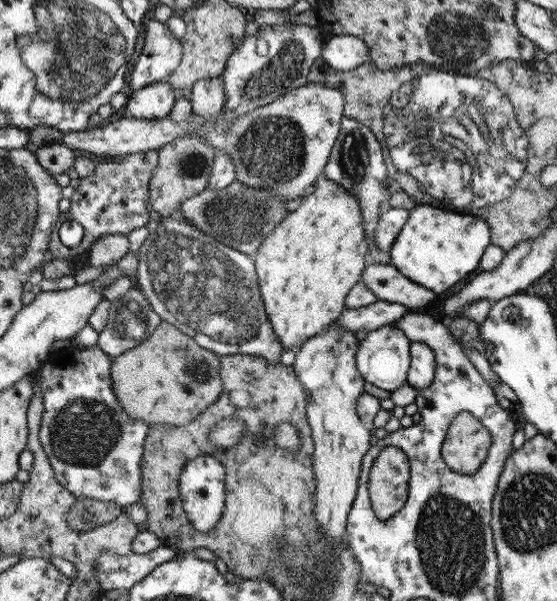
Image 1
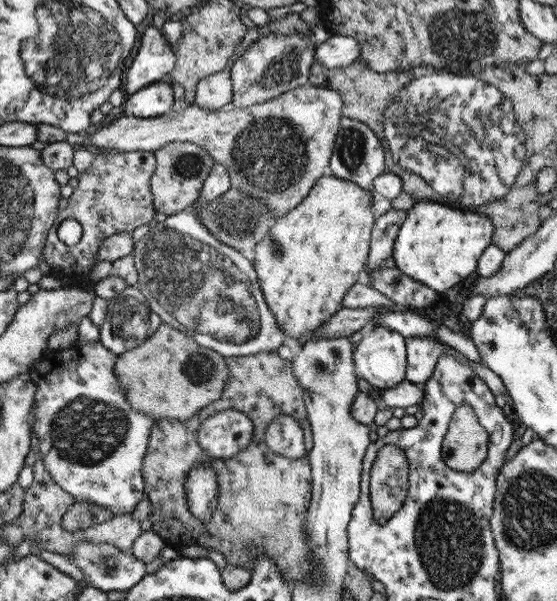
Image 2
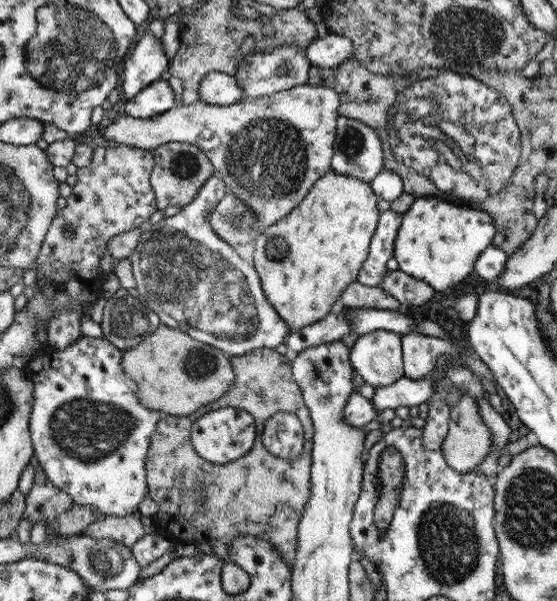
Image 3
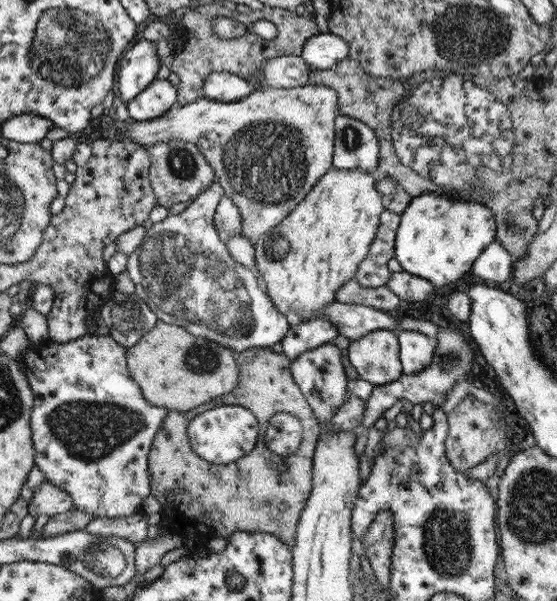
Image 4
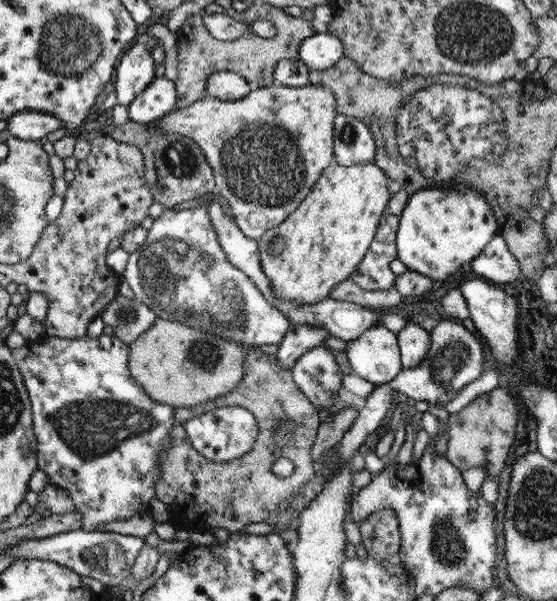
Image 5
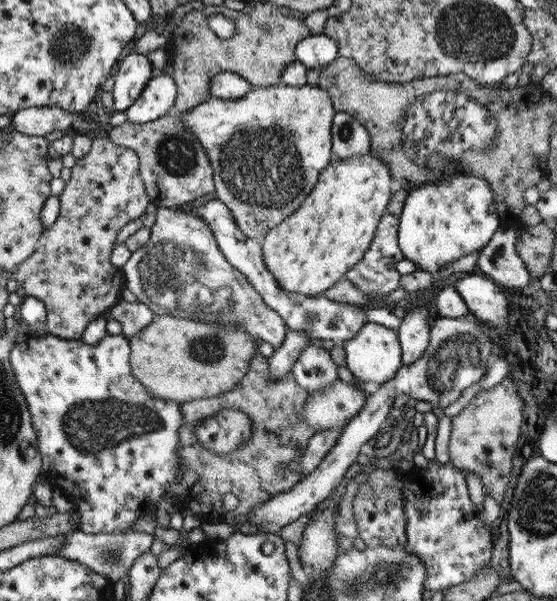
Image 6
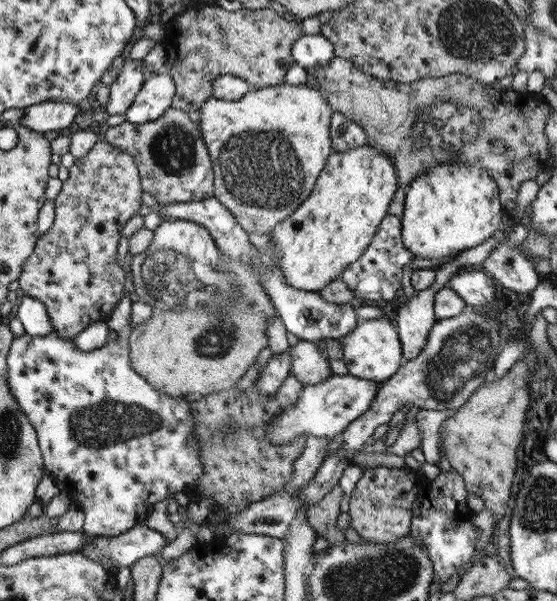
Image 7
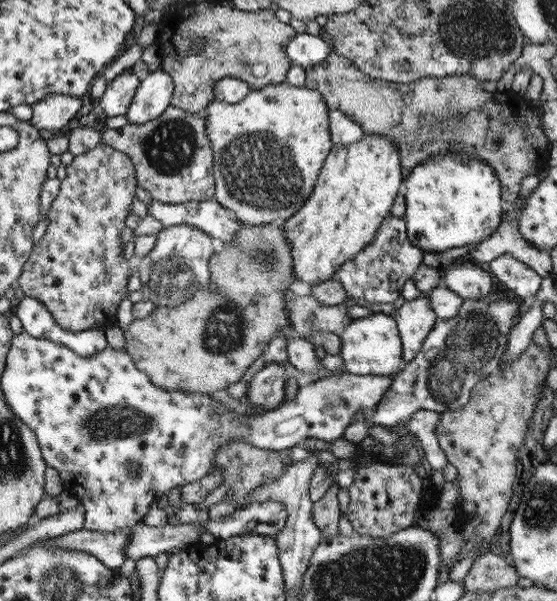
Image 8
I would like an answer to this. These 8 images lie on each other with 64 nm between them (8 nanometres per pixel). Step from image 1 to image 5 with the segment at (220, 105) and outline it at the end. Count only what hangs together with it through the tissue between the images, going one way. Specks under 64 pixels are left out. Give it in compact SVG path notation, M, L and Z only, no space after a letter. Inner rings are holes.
M216 71L206 83L207 96L222 101L236 101L248 95L253 89L241 74L235 71Z

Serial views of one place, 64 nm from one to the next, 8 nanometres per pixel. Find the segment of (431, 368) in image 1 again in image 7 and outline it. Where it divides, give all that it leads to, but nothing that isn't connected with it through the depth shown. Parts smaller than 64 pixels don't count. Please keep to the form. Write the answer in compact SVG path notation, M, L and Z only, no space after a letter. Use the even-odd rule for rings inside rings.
M536 179L525 180L522 182L522 186L520 186L520 190L518 190L518 205L511 214L506 214L504 212L501 228L496 231L492 237L488 238L486 242L483 242L474 248L469 248L468 250L456 255L451 261L444 263L435 271L435 281L428 288L420 290L417 292L416 296L406 299L406 304L400 307L400 310L397 313L398 317L395 320L397 333L400 337L404 361L412 361L421 354L422 349L426 346L429 330L435 324L440 322L436 318L434 308L436 292L447 286L448 279L452 278L452 275L455 274L455 272L462 270L463 268L468 268L468 266L474 266L474 264L480 264L480 262L484 262L486 257L500 243L507 243L508 232L510 232L510 228L514 228L514 226L518 225L524 225L522 222L522 218L524 218L524 211L528 206L531 205L531 202L536 199L539 189L540 183L537 182Z

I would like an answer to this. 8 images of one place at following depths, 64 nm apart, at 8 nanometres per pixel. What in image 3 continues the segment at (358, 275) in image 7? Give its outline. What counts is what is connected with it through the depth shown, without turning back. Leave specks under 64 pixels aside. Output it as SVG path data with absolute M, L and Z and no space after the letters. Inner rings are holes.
M392 209L380 213L376 231L369 244L367 259L359 270L358 279L369 287L378 287L388 272L387 262L393 260L394 243L402 225L403 214Z

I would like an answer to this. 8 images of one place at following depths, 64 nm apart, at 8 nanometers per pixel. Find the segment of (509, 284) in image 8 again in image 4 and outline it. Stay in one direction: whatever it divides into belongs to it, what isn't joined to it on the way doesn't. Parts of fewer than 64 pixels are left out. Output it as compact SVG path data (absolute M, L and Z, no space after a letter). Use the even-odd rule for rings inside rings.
M496 240L492 241L473 262L471 271L486 280L492 282L506 282L513 274L515 259Z

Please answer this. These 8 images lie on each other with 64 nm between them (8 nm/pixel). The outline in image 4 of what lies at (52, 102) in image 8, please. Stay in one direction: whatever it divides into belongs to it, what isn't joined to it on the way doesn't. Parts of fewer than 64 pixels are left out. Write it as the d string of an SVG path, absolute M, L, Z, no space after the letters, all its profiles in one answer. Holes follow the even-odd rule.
M24 114L6 120L2 125L1 135L10 141L20 143L38 143L52 128L52 121L37 115Z

